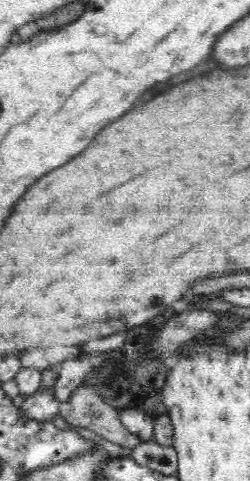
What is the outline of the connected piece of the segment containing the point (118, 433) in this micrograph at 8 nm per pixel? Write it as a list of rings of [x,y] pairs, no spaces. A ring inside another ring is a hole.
[[[89,385],[77,387],[69,399],[60,403],[59,415],[71,426],[91,429],[91,431],[95,431],[95,433],[117,446],[120,445],[123,446],[123,448],[133,450],[135,447],[142,445],[140,437],[131,435],[131,431],[129,431],[120,420],[117,409],[103,402],[103,399],[97,394],[97,391],[95,391],[95,387],[89,387]]]

